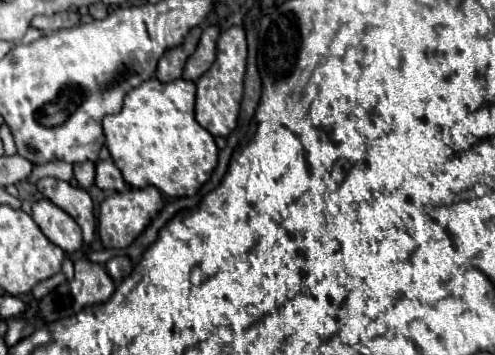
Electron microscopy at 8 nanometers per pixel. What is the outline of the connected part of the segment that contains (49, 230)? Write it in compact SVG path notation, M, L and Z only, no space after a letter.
M36 201L32 205L32 219L38 223L42 233L66 253L74 253L82 247L82 233L78 223L52 201Z

